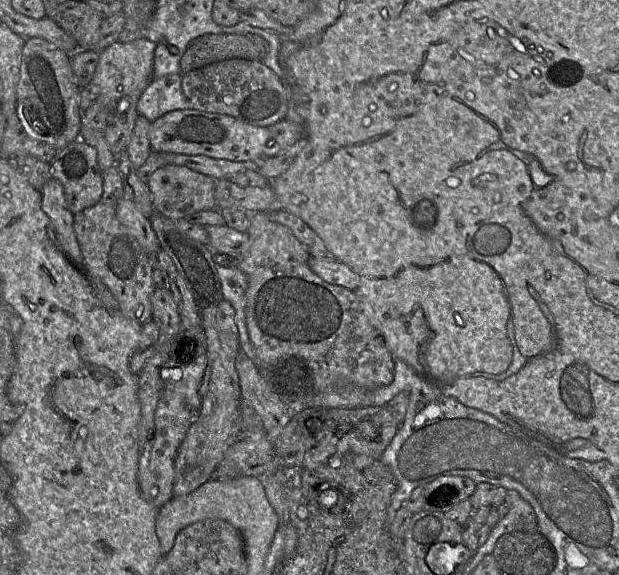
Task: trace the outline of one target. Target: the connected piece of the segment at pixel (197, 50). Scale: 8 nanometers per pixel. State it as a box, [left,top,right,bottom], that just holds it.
[180,33,269,74]

